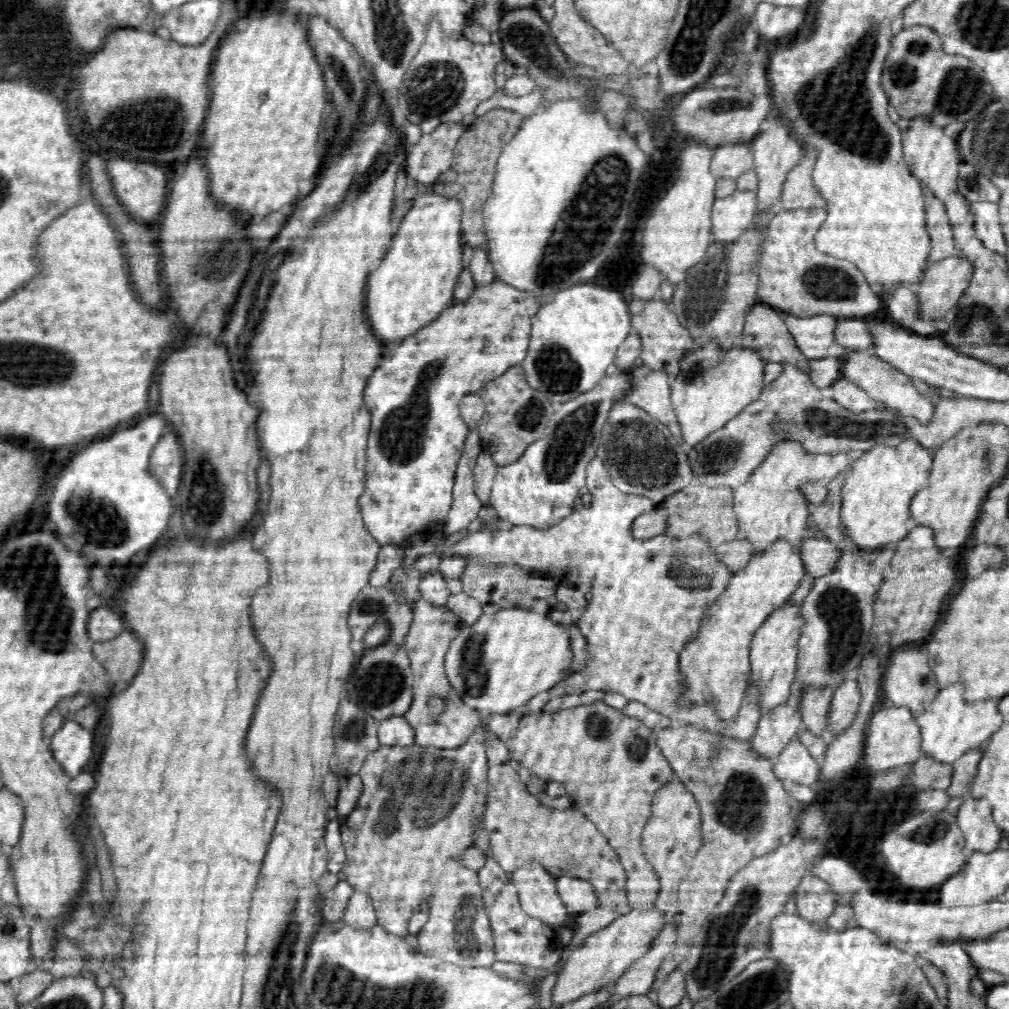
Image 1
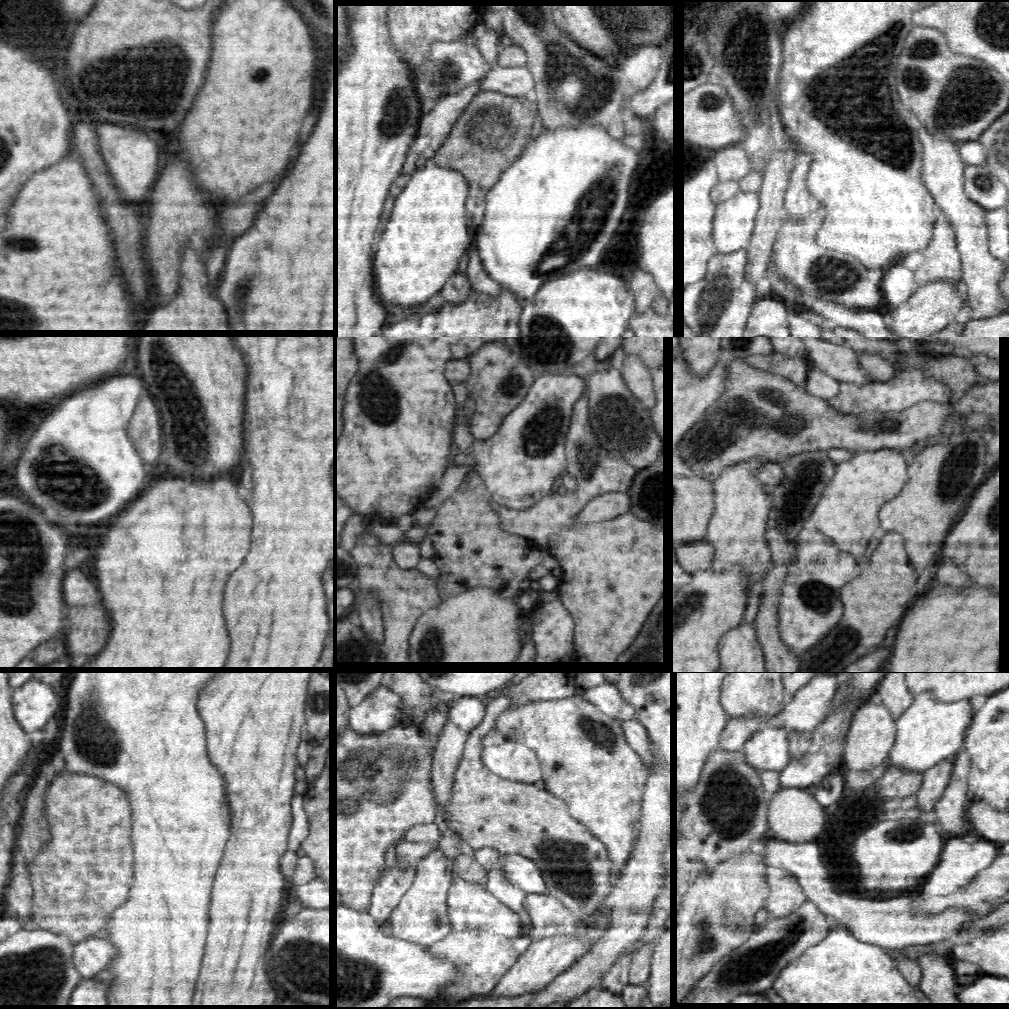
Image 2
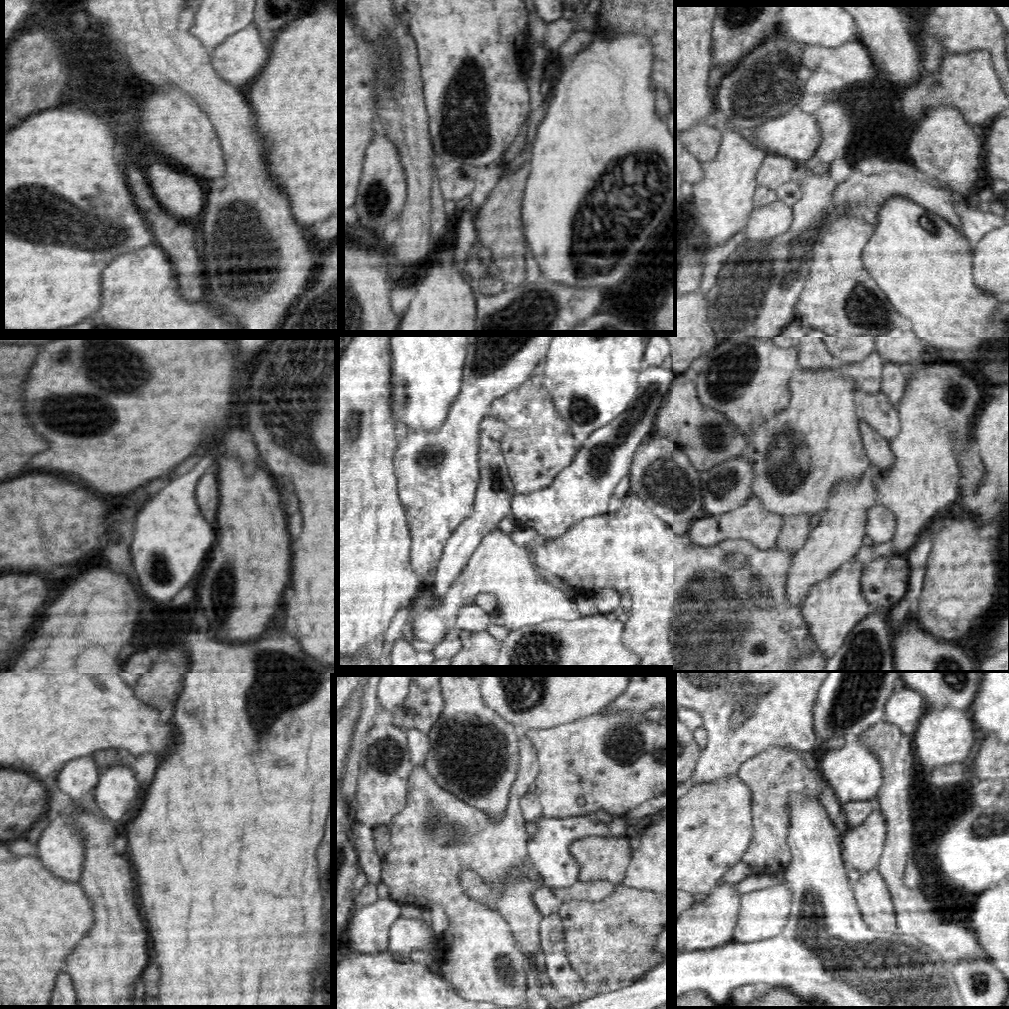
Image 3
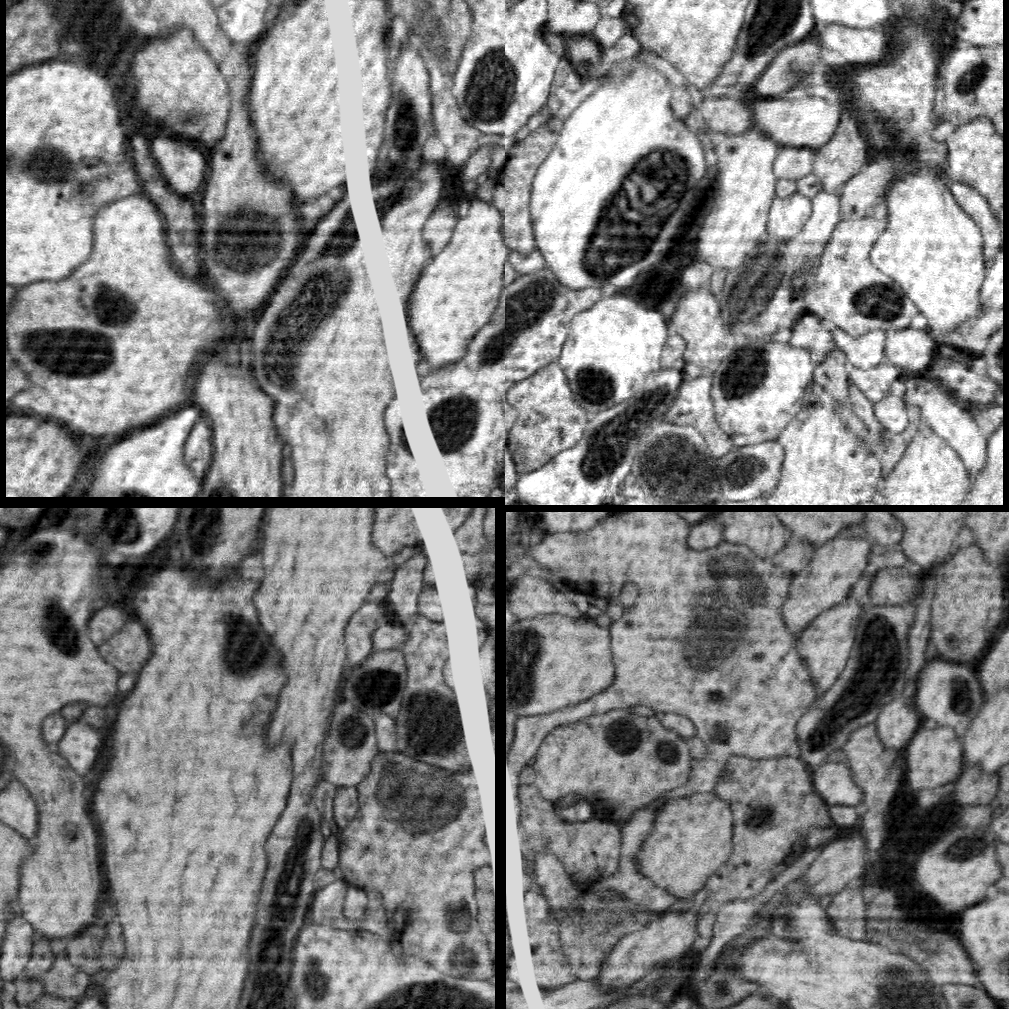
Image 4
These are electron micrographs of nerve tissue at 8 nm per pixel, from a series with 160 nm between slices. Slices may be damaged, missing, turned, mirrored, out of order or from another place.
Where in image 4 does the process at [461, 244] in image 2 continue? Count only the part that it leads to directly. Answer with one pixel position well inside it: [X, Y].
[460, 291]

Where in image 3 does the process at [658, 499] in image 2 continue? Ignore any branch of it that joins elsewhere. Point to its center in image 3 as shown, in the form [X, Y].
[753, 520]

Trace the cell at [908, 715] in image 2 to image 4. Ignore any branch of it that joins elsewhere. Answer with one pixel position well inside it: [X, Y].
[996, 737]

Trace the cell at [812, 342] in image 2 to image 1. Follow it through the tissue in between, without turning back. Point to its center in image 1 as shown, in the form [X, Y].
[895, 389]

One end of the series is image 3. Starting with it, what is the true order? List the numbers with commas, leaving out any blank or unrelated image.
3, 4, 1, 2

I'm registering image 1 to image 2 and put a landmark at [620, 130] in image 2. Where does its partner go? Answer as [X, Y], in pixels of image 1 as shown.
[615, 139]

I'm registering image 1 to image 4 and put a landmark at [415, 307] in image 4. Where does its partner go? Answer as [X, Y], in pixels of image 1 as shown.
[368, 314]

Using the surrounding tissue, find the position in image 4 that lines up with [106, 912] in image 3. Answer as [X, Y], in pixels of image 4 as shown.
[73, 870]

